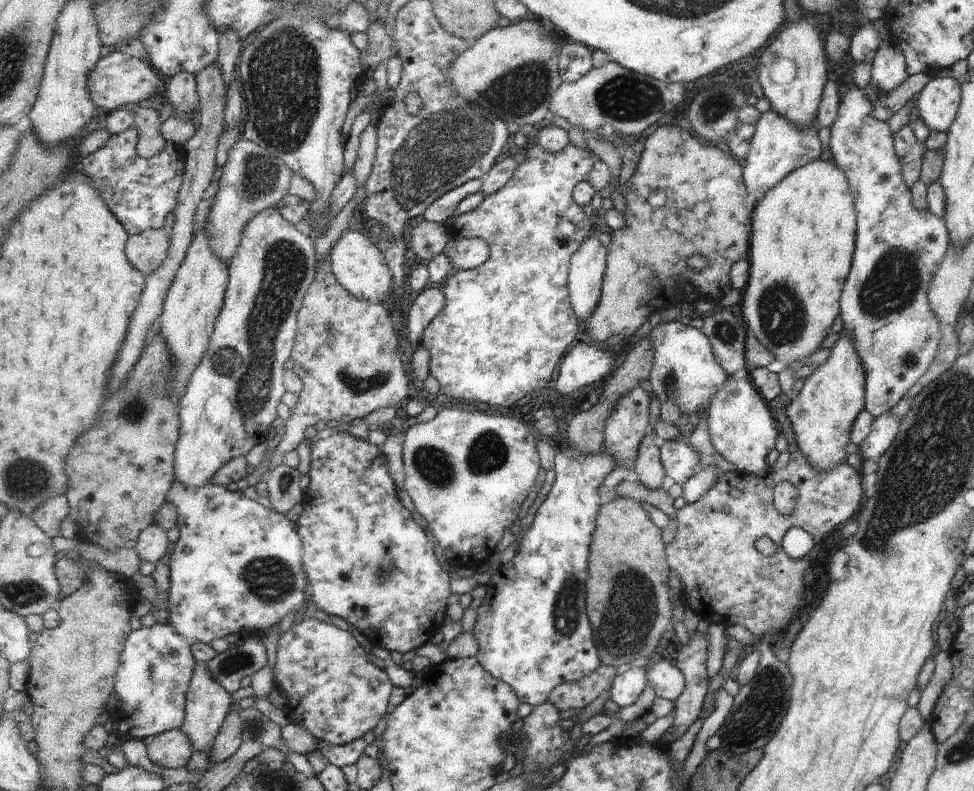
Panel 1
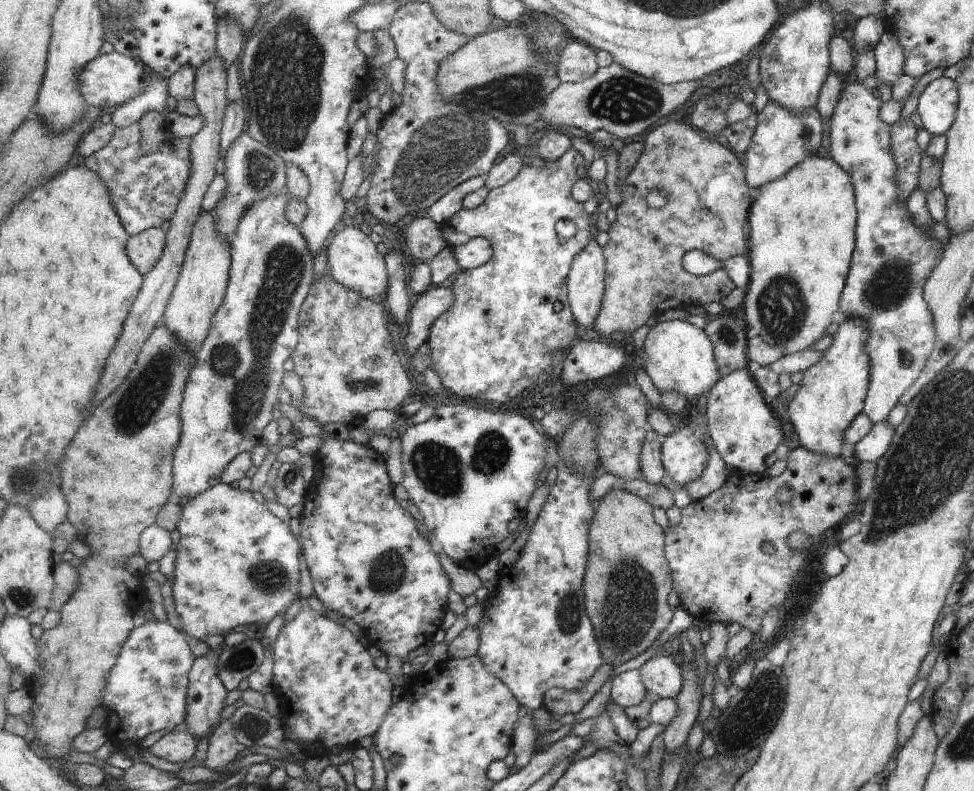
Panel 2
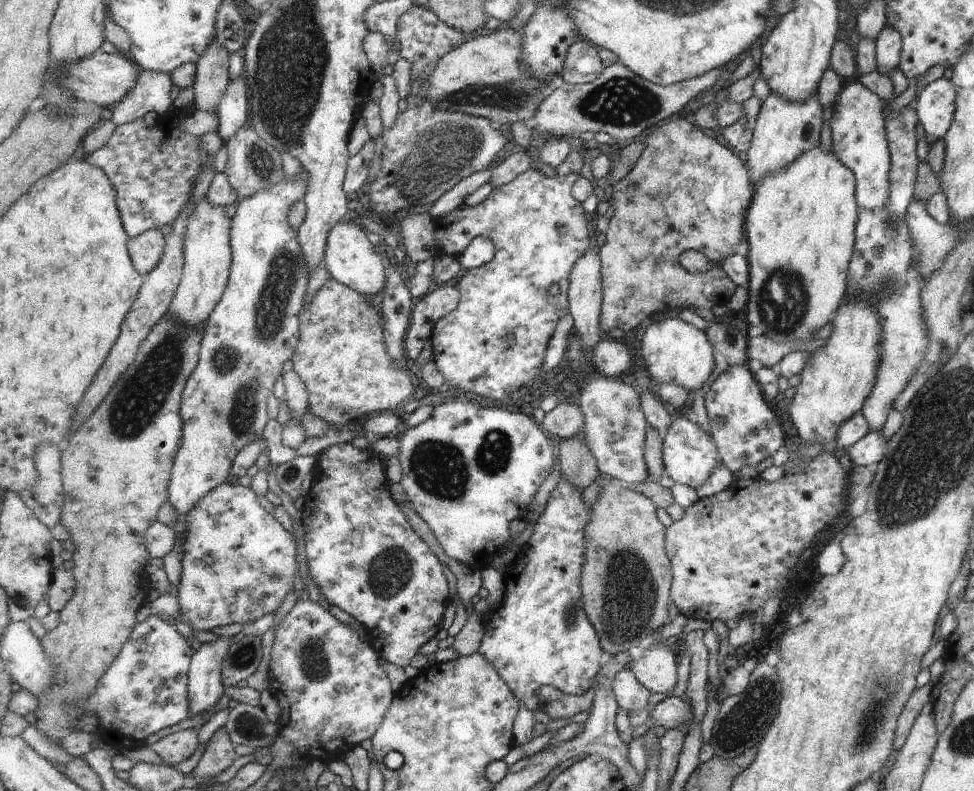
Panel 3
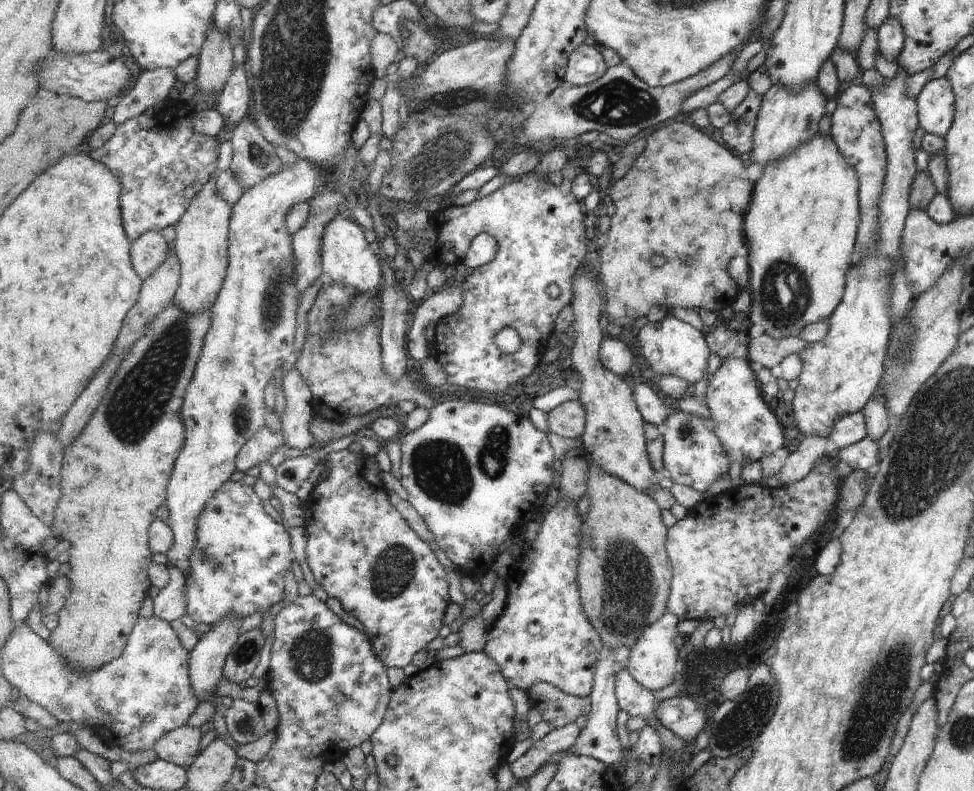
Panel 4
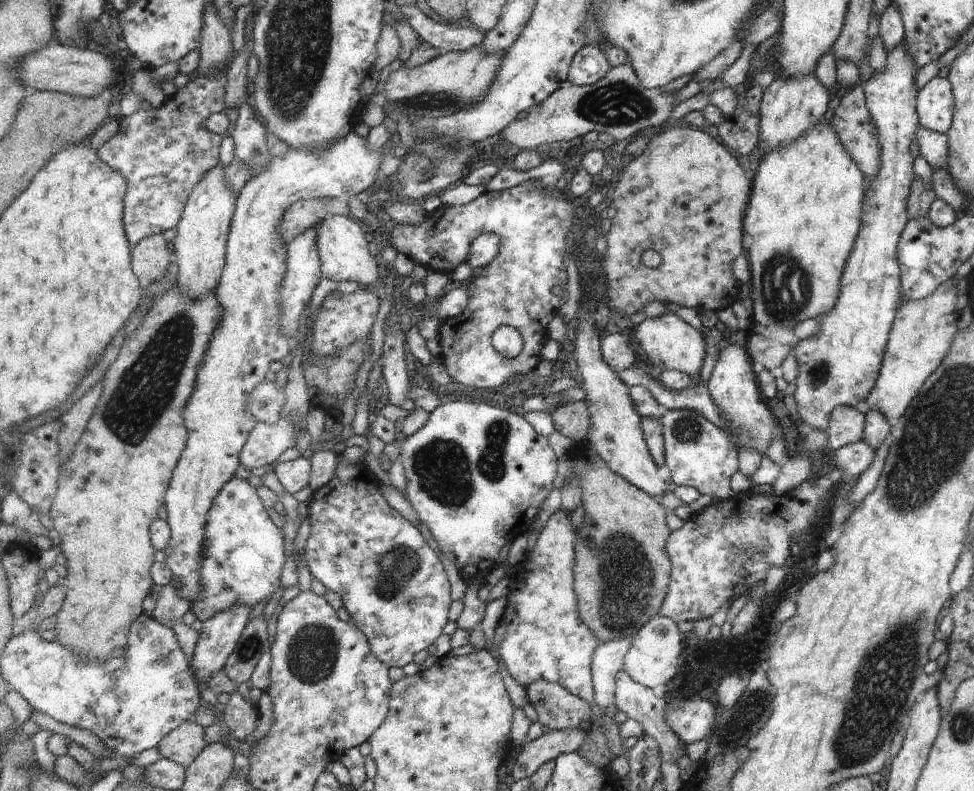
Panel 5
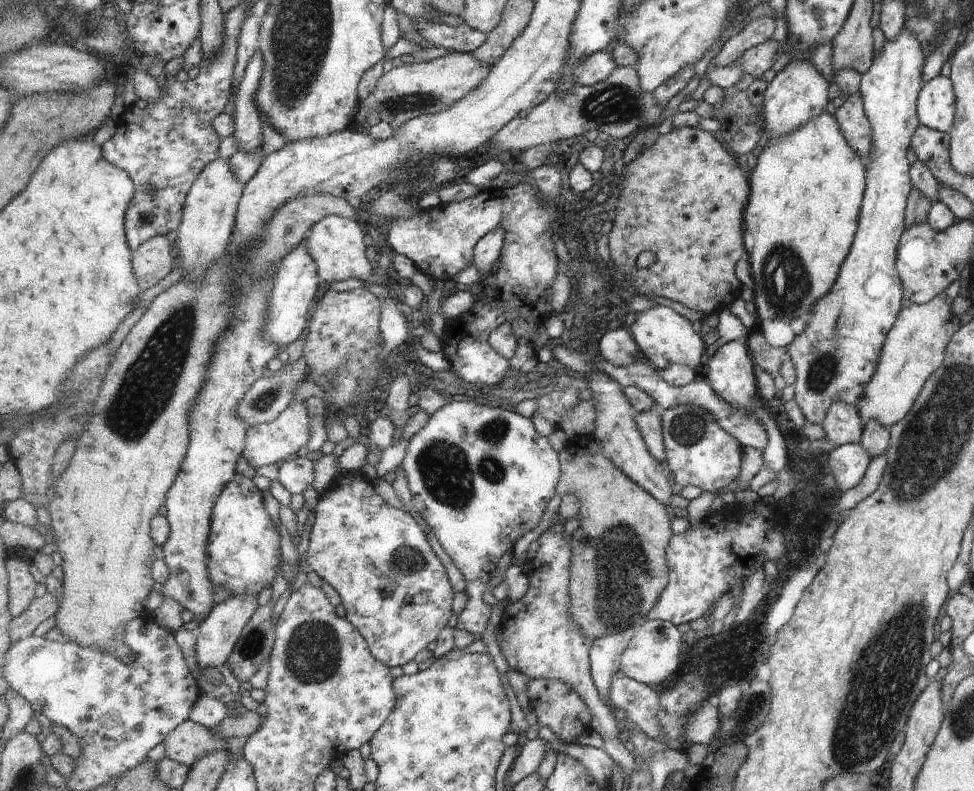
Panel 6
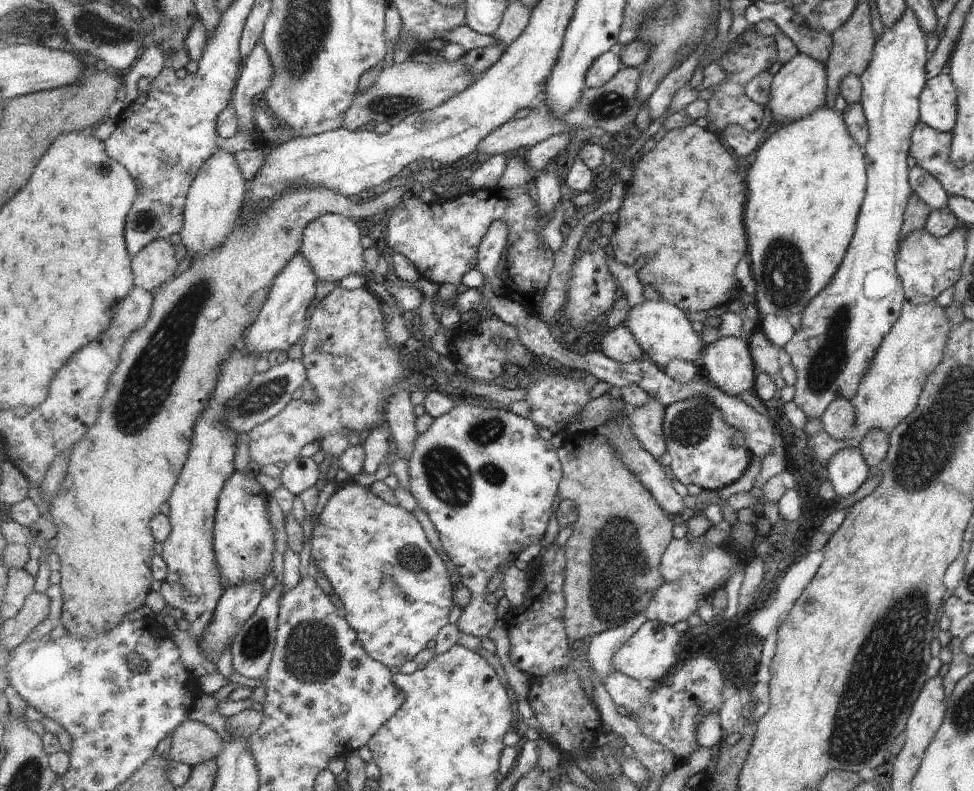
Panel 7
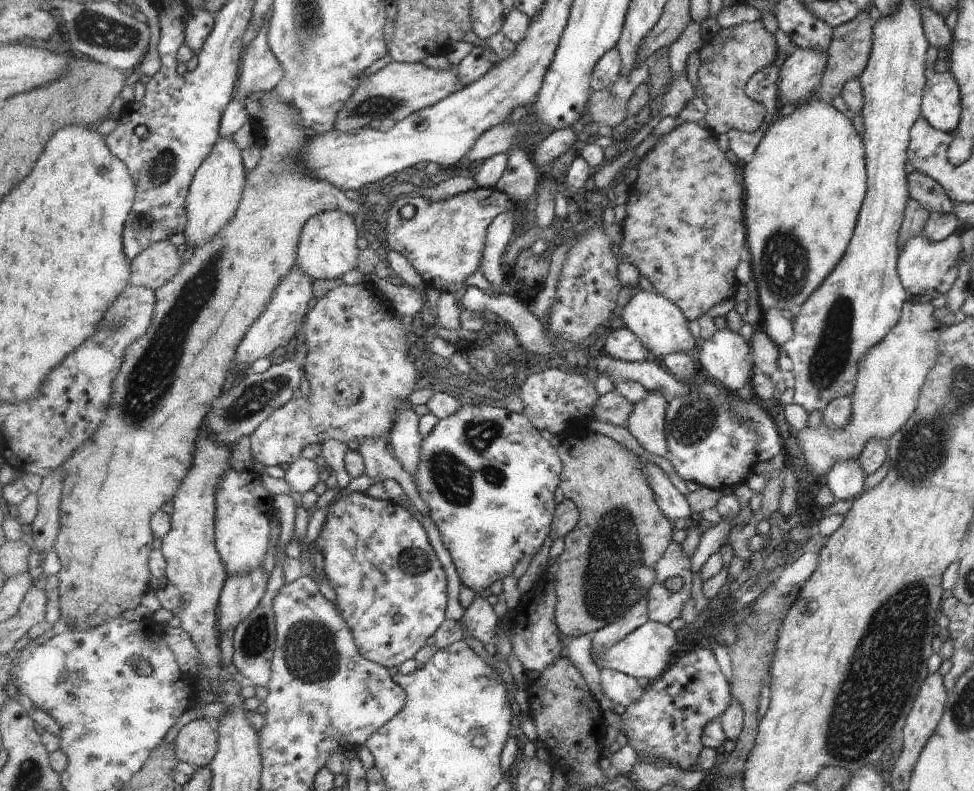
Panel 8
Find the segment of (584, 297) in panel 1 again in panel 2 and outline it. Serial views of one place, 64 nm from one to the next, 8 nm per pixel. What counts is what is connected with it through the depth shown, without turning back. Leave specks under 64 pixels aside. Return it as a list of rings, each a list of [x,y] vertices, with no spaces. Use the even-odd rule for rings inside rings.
[[[593,238],[591,244],[579,252],[568,280],[571,312],[576,324],[585,329],[595,330],[605,295],[605,276],[603,248]]]

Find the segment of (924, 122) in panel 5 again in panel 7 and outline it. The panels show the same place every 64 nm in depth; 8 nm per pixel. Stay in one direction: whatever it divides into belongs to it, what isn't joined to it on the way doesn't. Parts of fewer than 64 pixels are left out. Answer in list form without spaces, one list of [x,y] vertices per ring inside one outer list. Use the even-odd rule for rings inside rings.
[[[939,73],[927,79],[918,96],[918,120],[929,128],[950,133],[957,116],[956,98],[949,75]]]

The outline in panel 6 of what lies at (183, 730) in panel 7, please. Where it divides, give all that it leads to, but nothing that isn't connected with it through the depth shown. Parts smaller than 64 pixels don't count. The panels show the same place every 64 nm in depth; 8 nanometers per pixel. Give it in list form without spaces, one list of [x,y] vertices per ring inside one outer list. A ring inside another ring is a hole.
[[[189,719],[169,734],[164,748],[165,758],[190,767],[206,754],[229,751],[229,742],[215,738],[210,729]]]

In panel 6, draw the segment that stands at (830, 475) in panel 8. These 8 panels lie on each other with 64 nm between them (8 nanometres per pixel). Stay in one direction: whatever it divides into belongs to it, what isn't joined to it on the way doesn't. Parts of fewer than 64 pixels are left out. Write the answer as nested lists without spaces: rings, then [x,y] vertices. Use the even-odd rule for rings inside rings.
[[[847,443],[831,449],[828,465],[836,482],[836,490],[844,492],[858,484],[869,461],[870,456],[859,443]]]

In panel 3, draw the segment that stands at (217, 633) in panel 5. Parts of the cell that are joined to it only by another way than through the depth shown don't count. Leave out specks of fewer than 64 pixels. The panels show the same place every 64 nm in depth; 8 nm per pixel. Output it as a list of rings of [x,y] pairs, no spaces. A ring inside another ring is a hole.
[[[216,636],[215,640],[201,644],[197,651],[195,651],[190,665],[190,717],[201,716],[211,712],[219,704],[221,696],[225,695],[227,687],[222,678],[222,665],[232,646],[231,637]]]

